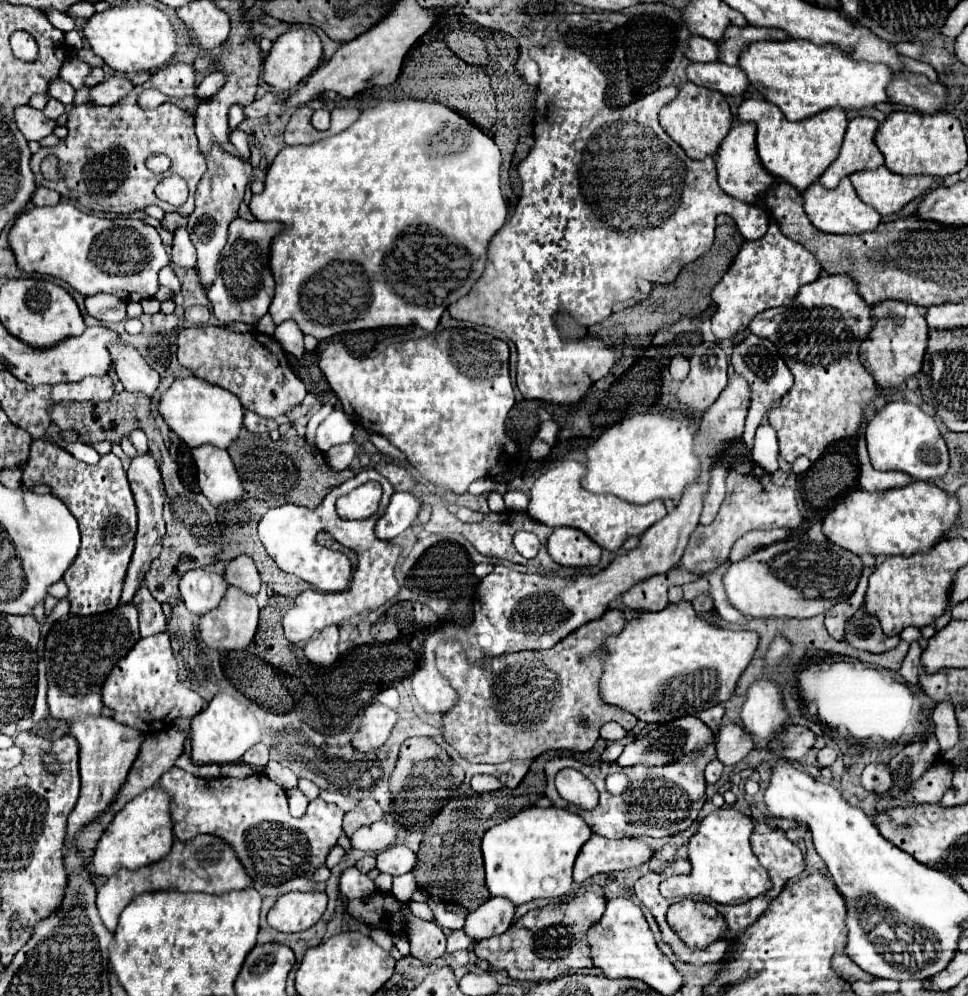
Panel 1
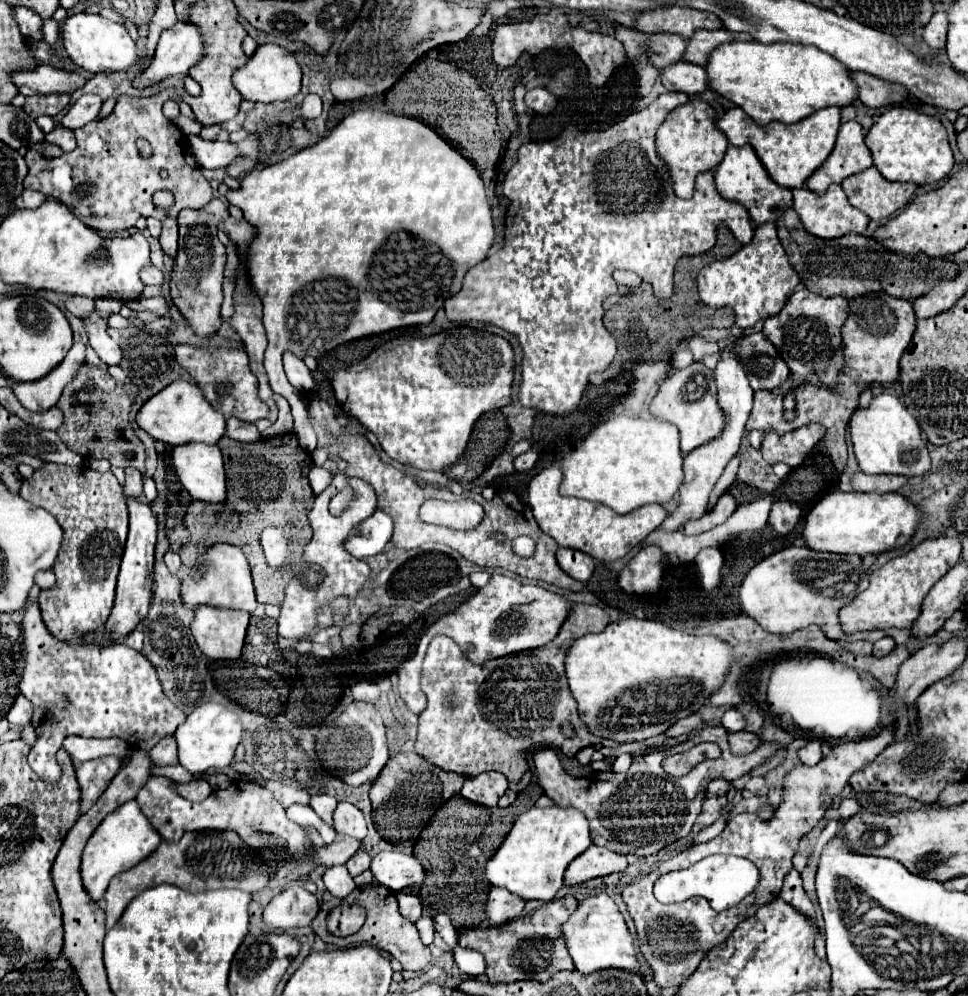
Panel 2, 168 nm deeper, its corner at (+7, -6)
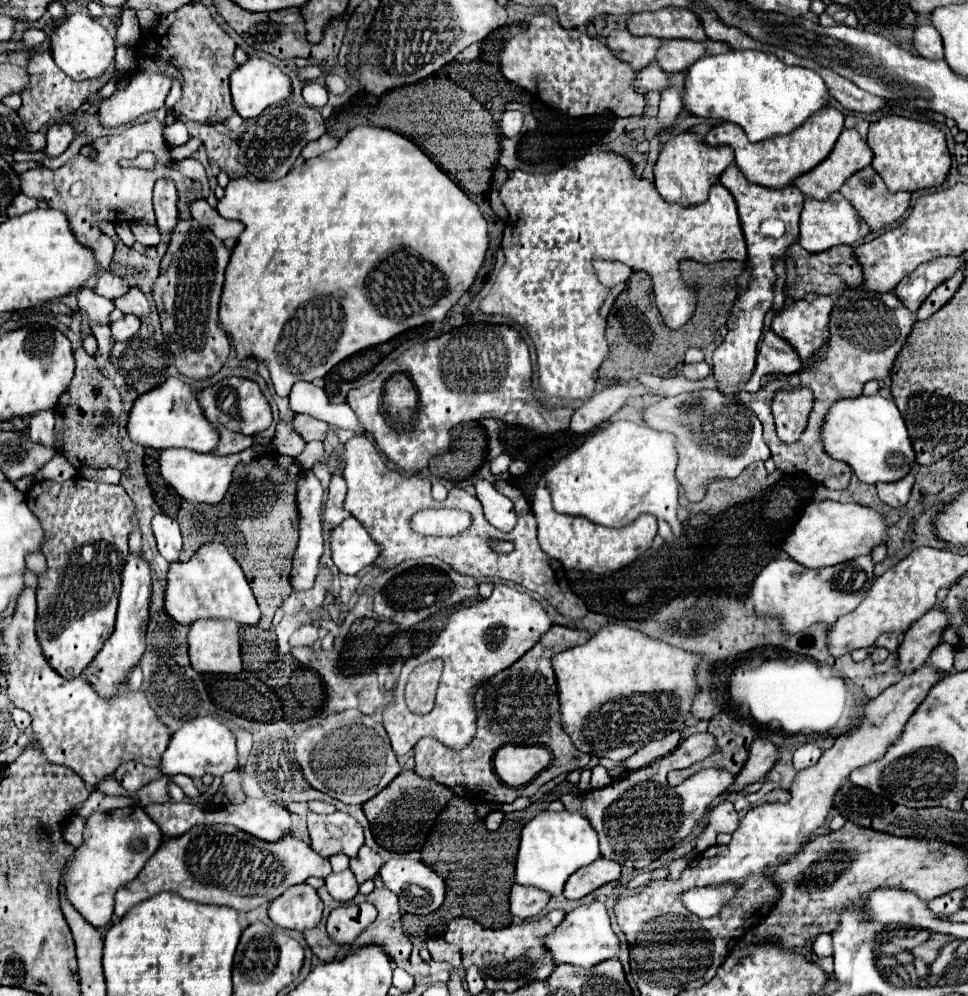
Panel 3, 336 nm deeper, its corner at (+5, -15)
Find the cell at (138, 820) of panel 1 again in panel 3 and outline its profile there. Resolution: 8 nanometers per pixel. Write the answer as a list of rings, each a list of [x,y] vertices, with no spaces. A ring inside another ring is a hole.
[[[142,806],[120,808],[112,814],[92,814],[84,828],[84,842],[76,848],[74,860],[66,866],[64,888],[68,900],[90,924],[106,926],[114,912],[116,890],[138,876],[160,844],[162,834]]]

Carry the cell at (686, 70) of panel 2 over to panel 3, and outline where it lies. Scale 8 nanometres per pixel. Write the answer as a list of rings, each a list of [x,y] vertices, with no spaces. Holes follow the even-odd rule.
[[[650,64],[644,70],[638,72],[638,80],[636,80],[636,90],[640,94],[646,94],[650,90],[666,90],[670,86],[670,74],[666,74],[662,68],[658,68],[658,64]]]

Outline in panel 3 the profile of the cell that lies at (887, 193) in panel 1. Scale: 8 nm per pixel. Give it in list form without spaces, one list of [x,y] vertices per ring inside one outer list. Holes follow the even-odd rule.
[[[872,166],[862,168],[844,182],[840,194],[866,220],[870,230],[882,230],[904,216],[910,204],[910,192],[888,192]]]

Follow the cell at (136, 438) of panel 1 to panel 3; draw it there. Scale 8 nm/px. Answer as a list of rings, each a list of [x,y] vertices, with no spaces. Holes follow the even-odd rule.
[[[158,512],[152,520],[152,530],[158,540],[158,550],[168,562],[180,560],[180,548],[182,548],[182,534],[178,528],[178,522],[164,512]]]

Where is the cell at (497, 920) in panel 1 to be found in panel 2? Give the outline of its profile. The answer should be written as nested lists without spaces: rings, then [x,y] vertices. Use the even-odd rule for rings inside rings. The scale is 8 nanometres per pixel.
[[[492,887],[490,895],[488,895],[488,903],[486,903],[486,915],[488,915],[490,927],[516,919],[522,913],[524,905],[526,905],[526,901],[518,895],[512,895],[508,889]]]

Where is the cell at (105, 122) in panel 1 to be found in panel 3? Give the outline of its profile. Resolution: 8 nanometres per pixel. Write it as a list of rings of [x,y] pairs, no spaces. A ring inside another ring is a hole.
[[[150,118],[146,122],[134,124],[126,128],[122,134],[112,134],[112,136],[102,136],[92,144],[96,156],[82,156],[76,154],[72,156],[64,166],[58,170],[48,170],[48,168],[32,168],[26,170],[20,180],[22,180],[22,192],[30,198],[44,200],[50,208],[62,210],[70,226],[76,234],[76,238],[92,248],[96,252],[96,260],[100,262],[102,268],[110,266],[110,260],[114,256],[116,244],[112,238],[108,238],[102,230],[100,224],[110,222],[110,224],[122,224],[122,222],[138,222],[138,224],[154,224],[154,210],[152,210],[152,188],[158,178],[172,180],[178,188],[178,216],[180,220],[190,220],[190,204],[196,200],[196,188],[190,178],[182,176],[178,170],[174,170],[170,164],[174,162],[164,138],[164,124],[158,118]],[[140,152],[154,152],[158,158],[158,168],[154,172],[144,172],[140,168],[128,166],[122,168],[120,160],[128,158],[134,160]]]

